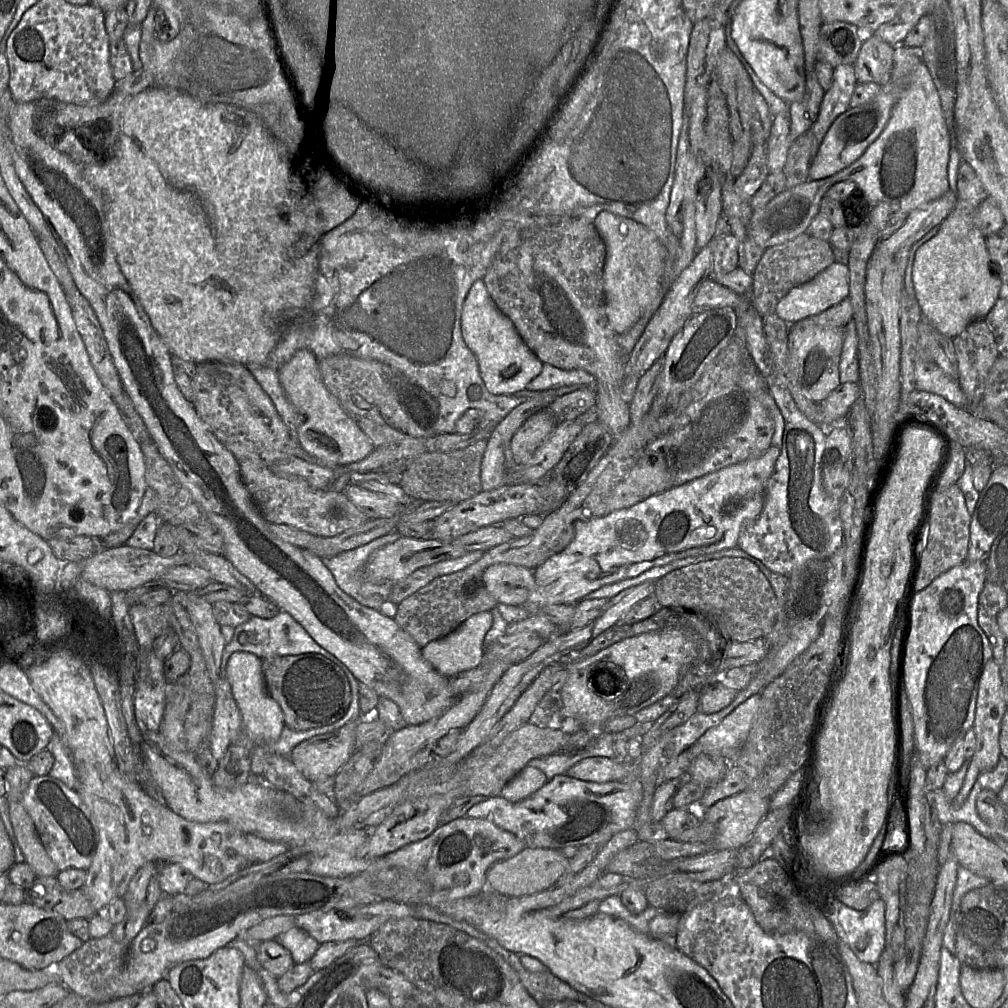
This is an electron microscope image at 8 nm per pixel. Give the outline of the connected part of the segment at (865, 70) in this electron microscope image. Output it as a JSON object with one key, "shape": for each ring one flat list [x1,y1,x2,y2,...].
{"shape":[[867,35,855,63,858,83,875,83,880,86,891,79,894,46,874,35]]}

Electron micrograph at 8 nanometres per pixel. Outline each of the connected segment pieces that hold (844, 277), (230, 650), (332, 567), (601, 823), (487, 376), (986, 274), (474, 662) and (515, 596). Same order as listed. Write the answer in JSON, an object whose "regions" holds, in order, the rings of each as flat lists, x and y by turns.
{"regions":[[[835,262,808,282,792,288,775,313,787,324,818,315,849,297,849,268]],[[284,611,268,619,252,616,247,622,235,627,234,632,232,640,224,648,220,665,221,671,226,670,228,660,235,652,250,652,262,659,273,656,317,653,331,660,336,665,337,660,340,660,322,647,295,618]],[[396,531,372,539,358,548,323,559,338,586,356,601,378,608,389,597,394,584,372,583,364,579,364,567,370,556,383,545,400,538]],[[557,775,524,800,510,802,501,795,491,796,472,806,466,815,470,818,485,818,492,821,499,828,514,834,531,848,562,849,568,846,580,848,592,843,607,843,615,834,632,828,641,798,642,785,639,777,632,780,631,783,597,783,576,780,567,775]],[[481,279,473,283,463,303,461,330,477,359,481,377,493,394,519,392,541,372,543,363,522,340,512,321,496,306]],[[962,160,958,170,955,207,940,225,938,233,918,249,913,267,915,295,921,313,925,320,947,338,959,335,971,322,986,318,999,299,999,291,1003,284,992,269,986,246,987,238,973,222,975,212,988,197,987,191,975,169,966,160]],[[492,611,478,612,445,637,431,641,422,648,423,657,442,675,452,678,478,667,485,656,485,637,493,624]],[[494,564,484,572,484,582,499,603,522,606,535,590,533,569,514,564]]]}

